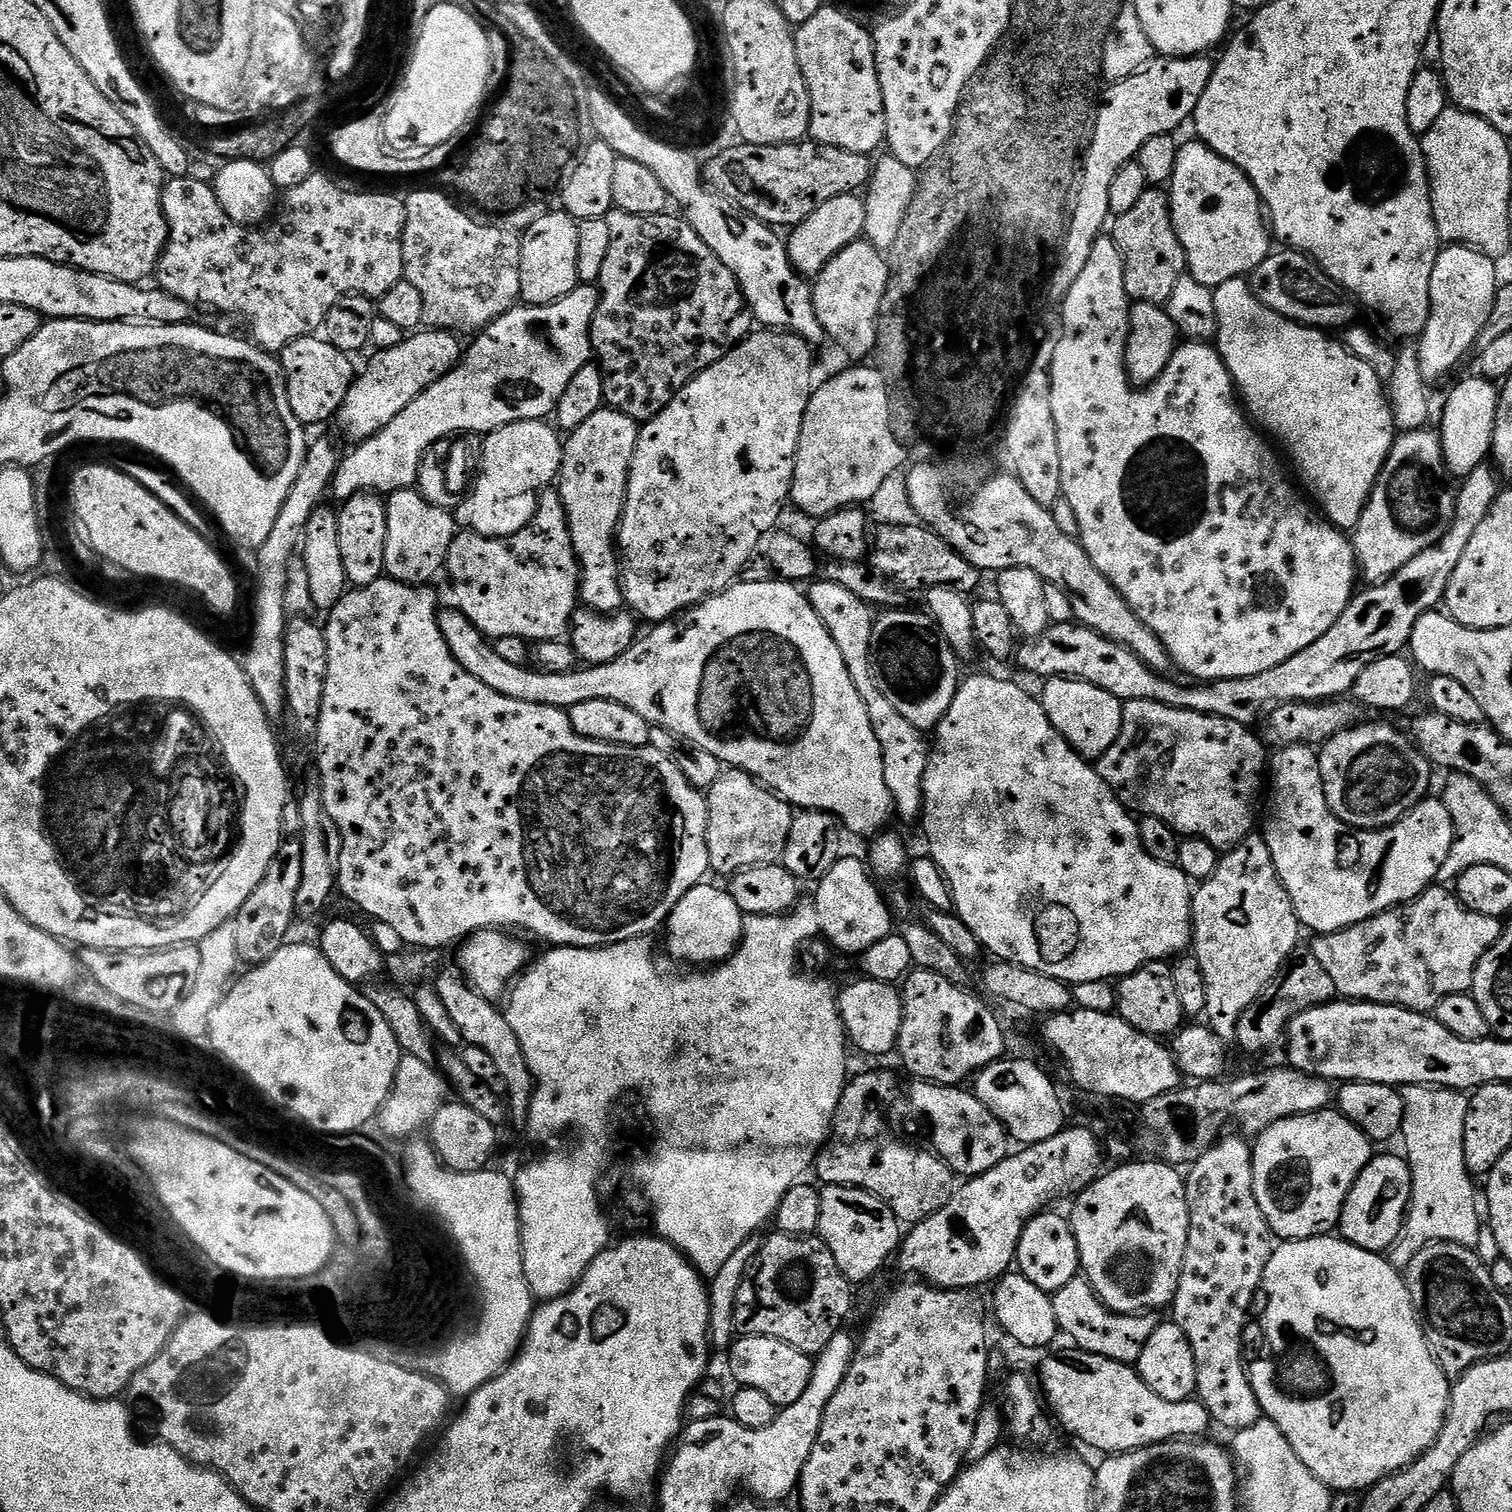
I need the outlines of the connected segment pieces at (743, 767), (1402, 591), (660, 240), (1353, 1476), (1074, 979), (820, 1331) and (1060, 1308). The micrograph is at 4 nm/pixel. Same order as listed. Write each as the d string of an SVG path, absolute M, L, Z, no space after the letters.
M771 578L772 580L752 580L749 584L737 582L724 592L718 593L705 600L703 604L696 604L686 612L681 612L679 616L666 620L655 625L656 628L648 637L637 639L614 662L605 664L593 664L581 667L579 670L571 672L546 672L543 670L533 670L525 666L519 668L506 658L500 657L495 643L466 618L466 614L455 606L449 608L441 607L438 612L442 638L446 638L446 646L450 646L450 654L458 658L458 666L462 670L474 674L478 682L485 686L490 686L490 690L498 690L506 698L518 698L518 702L534 702L538 706L554 706L565 710L578 706L582 702L594 702L595 700L613 700L638 714L646 723L658 728L664 728L668 732L673 732L681 740L702 750L710 750L714 758L718 758L721 765L727 766L732 770L749 772L755 780L759 780L765 788L775 792L776 795L792 805L796 810L807 810L809 812L829 812L836 817L845 829L848 828L856 836L875 837L885 831L888 819L893 819L894 805L892 795L886 786L886 770L882 762L882 750L878 746L878 738L874 738L874 726L870 722L870 714L864 705L864 699L858 694L854 682L850 678L850 670L846 670L846 662L842 658L842 650L834 646L834 638L826 630L822 618L810 606L807 595L803 591L799 592L795 583Z
M1487 463L1479 464L1470 475L1463 477L1461 484L1464 485L1461 488L1459 485L1456 492L1456 513L1450 530L1446 530L1444 537L1430 550L1422 550L1422 554L1418 554L1416 558L1410 558L1410 562L1406 562L1406 566L1402 566L1388 580L1365 587L1365 592L1357 591L1352 601L1346 606L1342 618L1338 618L1338 622L1334 622L1334 626L1330 626L1330 630L1326 630L1326 634L1322 634L1318 642L1306 646L1306 650L1294 654L1294 658L1286 658L1286 662L1282 662L1282 666L1274 666L1274 670L1262 670L1262 674L1254 674L1250 678L1241 680L1172 684L1171 675L1158 673L1150 666L1146 666L1146 662L1142 662L1142 658L1138 658L1138 654L1134 654L1126 646L1108 640L1102 634L1083 626L1077 626L1075 623L1052 624L1041 636L1025 639L1014 653L1015 663L1020 663L1030 675L1040 676L1039 678L1069 676L1072 680L1085 680L1114 694L1114 698L1122 702L1129 700L1162 702L1166 706L1230 718L1234 722L1249 726L1255 725L1254 722L1260 715L1263 717L1269 710L1282 704L1318 704L1347 697L1351 693L1354 682L1358 682L1358 674L1362 674L1362 670L1366 670L1370 662L1383 656L1401 655L1409 647L1414 622L1418 622L1422 614L1441 607L1446 594L1446 586L1450 586L1450 574L1454 574L1458 561L1462 559L1462 553L1466 551L1466 545L1470 543L1470 538L1474 538L1474 533L1478 530L1478 525L1485 520L1486 514L1490 514L1490 506L1494 506L1494 502L1500 497L1502 485L1499 482L1501 483L1497 473Z
M613 207L606 217L610 226L610 250L606 253L606 263L602 266L598 281L600 301L592 319L592 351L604 374L605 405L638 422L654 419L699 372L714 366L714 362L721 360L730 349L745 340L754 328L754 317L748 305L744 303L744 292L732 271L723 264L722 258L718 258L718 254L714 254L714 250L710 250L710 246L706 246L706 242L702 242L702 238L698 238L698 234L688 225L687 220L679 215L668 215L639 216L626 214L622 209Z
M1325 1234L1322 1236L1311 1236L1308 1240L1286 1240L1277 1243L1272 1249L1272 1257L1264 1271L1264 1282L1262 1285L1263 1295L1268 1295L1268 1301L1264 1304L1264 1340L1268 1343L1268 1348L1272 1351L1272 1361L1264 1364L1261 1368L1253 1367L1250 1375L1252 1385L1254 1386L1254 1394L1260 1403L1260 1411L1267 1419L1274 1422L1274 1426L1278 1426L1278 1430L1282 1430L1282 1434L1286 1434L1286 1442L1290 1442L1290 1446L1294 1450L1294 1454L1298 1454L1298 1458L1302 1458L1302 1462L1306 1466L1306 1470L1310 1470L1314 1474L1314 1478L1318 1478L1327 1486L1329 1490L1336 1494L1360 1494L1365 1490L1374 1487L1379 1480L1386 1478L1390 1474L1394 1474L1398 1470L1402 1470L1406 1466L1410 1466L1428 1449L1438 1438L1438 1434L1444 1425L1444 1419L1448 1413L1448 1394L1450 1391L1449 1377L1444 1375L1440 1368L1440 1363L1432 1354L1432 1348L1428 1345L1428 1340L1424 1336L1424 1327L1420 1325L1420 1319L1416 1316L1414 1310L1414 1302L1410 1298L1410 1290L1408 1289L1408 1281L1402 1275L1401 1269L1392 1265L1391 1259L1385 1258L1381 1253L1371 1252L1365 1248L1359 1248L1336 1234Z
M972 676L969 680L967 677L954 694L950 710L936 725L934 735L936 744L934 740L924 775L922 825L924 836L928 839L926 852L948 880L956 915L970 926L985 953L993 952L997 961L1011 960L1014 964L1050 974L1050 978L1075 986L1082 982L1115 981L1138 971L1143 964L1172 958L1168 956L1176 956L1184 947L1187 949L1191 945L1193 881L1179 866L1158 862L1158 858L1150 858L1150 854L1146 854L1137 817L1120 803L1095 767L1077 754L1058 730L1054 730L1050 718L1046 718L1046 710L1042 710L1039 699L1033 693L1031 696L1014 681L999 680L996 676Z
M776 1232L761 1243L760 1252L752 1259L752 1265L744 1276L738 1290L734 1328L740 1336L778 1338L815 1358L830 1343L830 1338L845 1327L844 1319L852 1312L852 1292L853 1285L848 1283L842 1270L838 1270L834 1254L830 1254L819 1235L787 1236L784 1232Z
M1078 1274L1062 1286L1062 1290L1051 1293L1054 1306L1056 1327L1073 1340L1075 1347L1081 1352L1098 1354L1102 1358L1110 1358L1114 1362L1135 1365L1140 1359L1143 1348L1154 1334L1154 1330L1162 1322L1155 1311L1133 1314L1130 1312L1111 1312L1098 1298L1094 1286L1088 1277Z

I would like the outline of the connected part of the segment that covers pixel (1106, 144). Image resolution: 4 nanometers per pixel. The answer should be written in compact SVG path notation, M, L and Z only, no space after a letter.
M1204 54L1156 58L1147 68L1140 69L1133 76L1107 85L1108 93L1103 93L1096 110L1097 124L1093 138L1083 153L1083 175L1080 177L1078 191L1066 220L1066 231L1059 245L1062 262L1048 285L1048 295L1053 301L1063 301L1070 286L1074 286L1078 274L1082 274L1086 267L1094 242L1109 223L1110 186L1118 175L1118 170L1133 163L1139 157L1142 146L1150 142L1150 138L1179 133L1179 128L1195 117L1198 102L1202 102L1202 94L1206 94L1206 86L1210 86L1214 64L1208 59Z

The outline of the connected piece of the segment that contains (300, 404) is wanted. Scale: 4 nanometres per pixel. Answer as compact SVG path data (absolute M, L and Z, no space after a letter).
M319 335L303 336L294 342L290 342L279 353L280 367L284 369L284 380L288 384L288 397L290 398L290 410L294 410L294 418L298 418L301 424L324 424L328 419L339 413L342 402L346 402L346 394L350 390L354 379L352 372L353 357L342 350L334 350L330 342L326 342Z

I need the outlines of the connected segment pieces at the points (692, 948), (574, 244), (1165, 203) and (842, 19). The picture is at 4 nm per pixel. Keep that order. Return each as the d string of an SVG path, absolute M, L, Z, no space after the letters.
M702 882L689 890L666 921L666 942L671 956L692 966L723 963L739 947L744 931L745 917L732 896L708 883Z
M563 210L537 215L520 236L518 282L525 305L553 304L580 284L578 278L578 221Z
M1149 186L1127 214L1115 217L1111 228L1112 241L1124 259L1124 281L1129 301L1167 305L1170 294L1174 294L1174 286L1178 286L1188 266L1182 242L1174 230L1169 193L1159 187Z
M825 6L818 10L818 14L814 14L814 18L810 18L810 22L799 25L795 29L796 33L796 49L798 50L798 66L802 70L802 78L806 78L806 90L810 90L810 106L812 107L812 117L810 118L810 126L808 127L808 136L815 140L818 144L826 146L838 146L842 150L850 150L854 154L862 154L868 156L872 152L879 153L882 145L886 140L886 110L882 102L882 86L878 82L878 66L876 65L876 51L874 50L874 42L872 41L871 31L867 27L859 25L850 17L847 11L839 12L836 8Z

